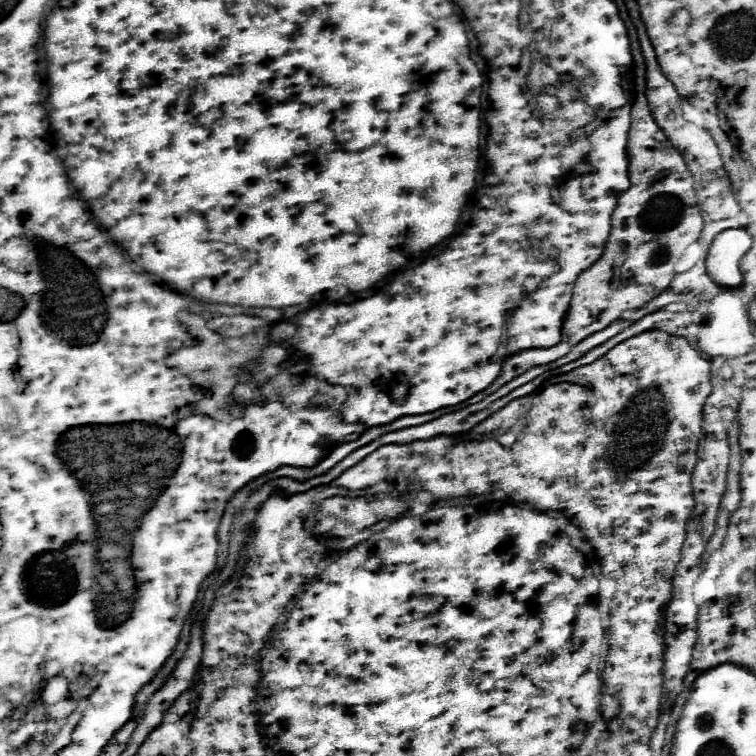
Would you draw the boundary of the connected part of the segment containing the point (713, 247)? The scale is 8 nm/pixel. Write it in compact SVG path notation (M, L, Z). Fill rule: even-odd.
M744 228L724 230L710 244L710 252L706 258L708 276L722 288L738 288L742 284L740 274L740 258L750 250L752 238Z

